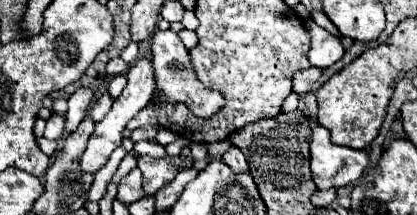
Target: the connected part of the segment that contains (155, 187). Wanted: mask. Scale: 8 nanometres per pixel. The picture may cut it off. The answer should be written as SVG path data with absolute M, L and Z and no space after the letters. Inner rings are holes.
M142 156L138 160L138 168L144 176L144 190L156 194L162 186L170 184L178 170L192 168L192 156L164 156L164 158L150 158ZM180 160L180 164L178 164Z

